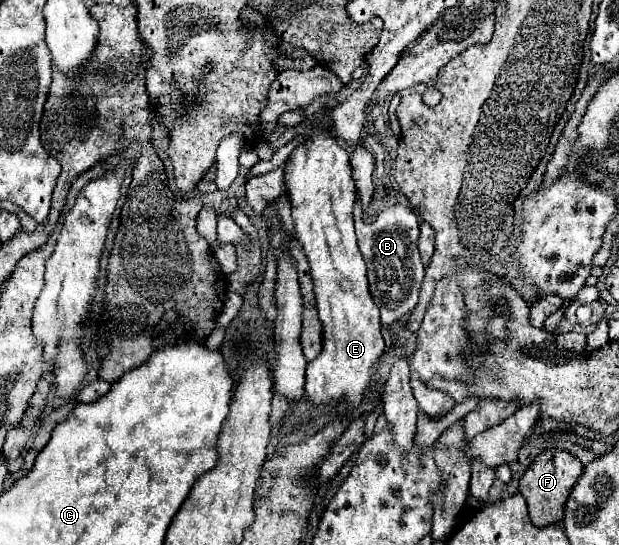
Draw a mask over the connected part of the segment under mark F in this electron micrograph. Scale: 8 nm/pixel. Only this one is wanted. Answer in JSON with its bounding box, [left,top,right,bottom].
[520,449,582,527]

